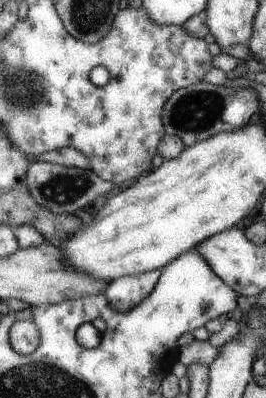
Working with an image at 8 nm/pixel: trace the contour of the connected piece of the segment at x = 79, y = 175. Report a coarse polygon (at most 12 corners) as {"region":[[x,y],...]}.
{"region":[[30,159],[32,199],[73,214],[113,184],[92,170]]}

